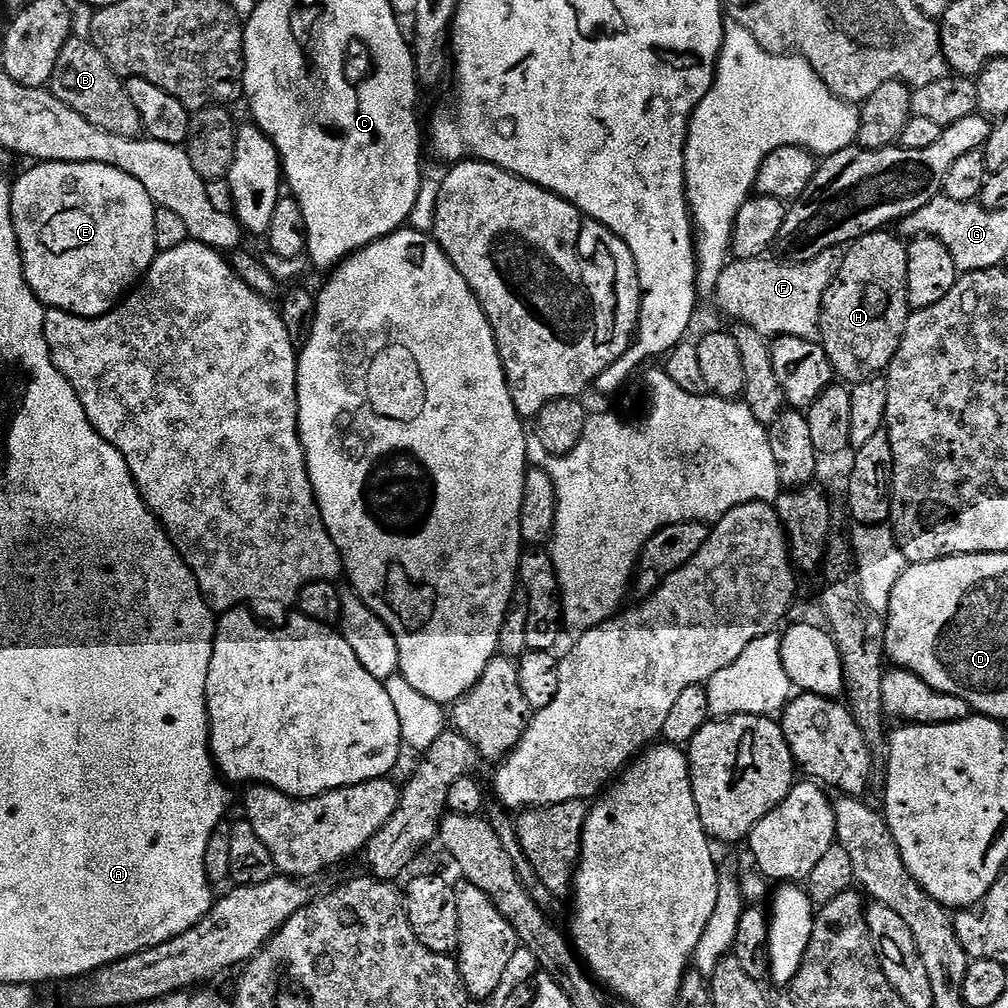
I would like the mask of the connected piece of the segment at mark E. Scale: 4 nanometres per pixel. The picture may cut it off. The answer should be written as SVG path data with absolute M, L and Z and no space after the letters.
M50 160L36 162L28 167L32 168L26 169L17 180L15 177L12 184L12 221L18 238L20 257L24 263L24 277L29 290L40 299L40 303L44 305L45 309L57 308L75 316L87 316L89 318L104 316L139 285L140 281L148 273L148 268L157 258L158 253L154 242L156 203L150 198L150 194L146 194L146 186L142 186L142 182L130 178L130 174L122 174L122 170L118 170L114 166L106 166L105 164L67 164L61 160Z

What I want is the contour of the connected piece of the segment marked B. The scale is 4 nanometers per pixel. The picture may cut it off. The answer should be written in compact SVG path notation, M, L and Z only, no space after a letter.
M87 39L68 40L62 54L58 54L58 66L51 78L50 90L59 100L66 102L70 110L82 114L86 122L94 122L94 126L110 134L122 134L122 138L141 135L140 114L127 94L125 81L117 76L106 58L102 58L99 48L95 48Z

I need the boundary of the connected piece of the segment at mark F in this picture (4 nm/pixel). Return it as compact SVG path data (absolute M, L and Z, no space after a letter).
M838 247L822 250L818 258L801 264L785 262L780 258L733 259L720 271L714 303L729 316L729 321L758 330L758 334L763 336L816 340L819 337L819 312L822 310L823 295L834 282L844 255L845 249Z

